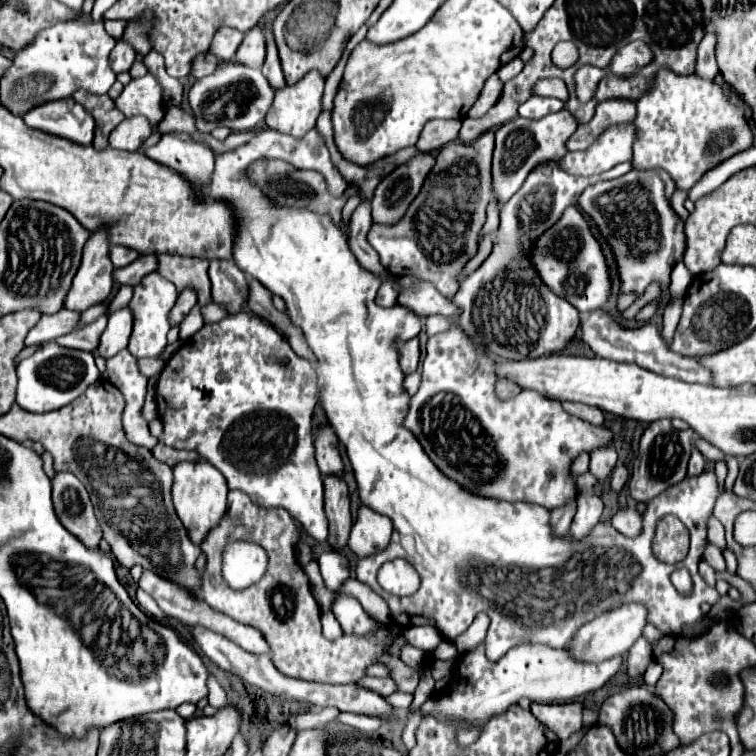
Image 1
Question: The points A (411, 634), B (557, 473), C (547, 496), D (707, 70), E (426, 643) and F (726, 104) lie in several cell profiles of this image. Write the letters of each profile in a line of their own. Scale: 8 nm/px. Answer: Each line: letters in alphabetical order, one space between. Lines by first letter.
A E
B C
D
F

